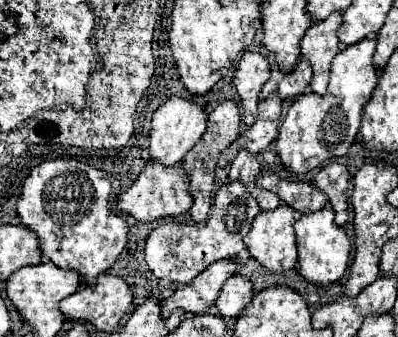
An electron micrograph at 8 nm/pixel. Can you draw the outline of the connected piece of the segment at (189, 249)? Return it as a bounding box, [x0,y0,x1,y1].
[146,183,260,283]

